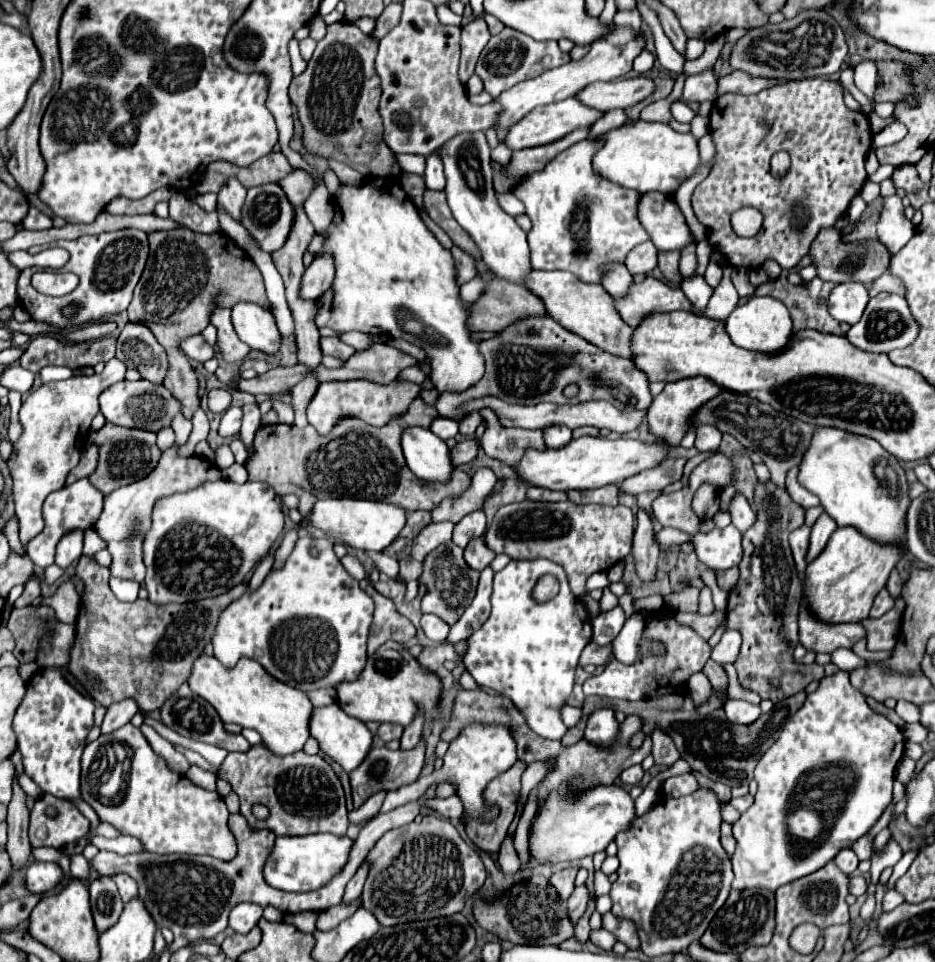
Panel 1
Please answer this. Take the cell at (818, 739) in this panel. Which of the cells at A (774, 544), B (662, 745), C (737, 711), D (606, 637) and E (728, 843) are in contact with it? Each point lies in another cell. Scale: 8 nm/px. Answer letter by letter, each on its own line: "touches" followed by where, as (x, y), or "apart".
A: touches (829, 675)
B: apart
C: apart
D: apart
E: touches (734, 839)

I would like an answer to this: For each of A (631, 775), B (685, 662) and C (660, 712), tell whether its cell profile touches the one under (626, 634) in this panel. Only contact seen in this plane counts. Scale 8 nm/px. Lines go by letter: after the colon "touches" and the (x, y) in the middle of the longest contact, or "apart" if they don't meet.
A: apart
B: touches (638, 647)
C: apart

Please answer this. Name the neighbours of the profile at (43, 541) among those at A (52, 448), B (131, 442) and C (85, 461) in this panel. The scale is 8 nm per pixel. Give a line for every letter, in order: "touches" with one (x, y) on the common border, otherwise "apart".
A: touches (42, 515)
B: touches (95, 487)
C: touches (76, 480)

